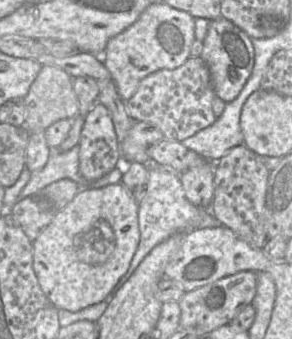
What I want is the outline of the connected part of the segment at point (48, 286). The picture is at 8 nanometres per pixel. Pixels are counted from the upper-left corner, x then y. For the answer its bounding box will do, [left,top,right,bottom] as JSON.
[32,181,139,312]

